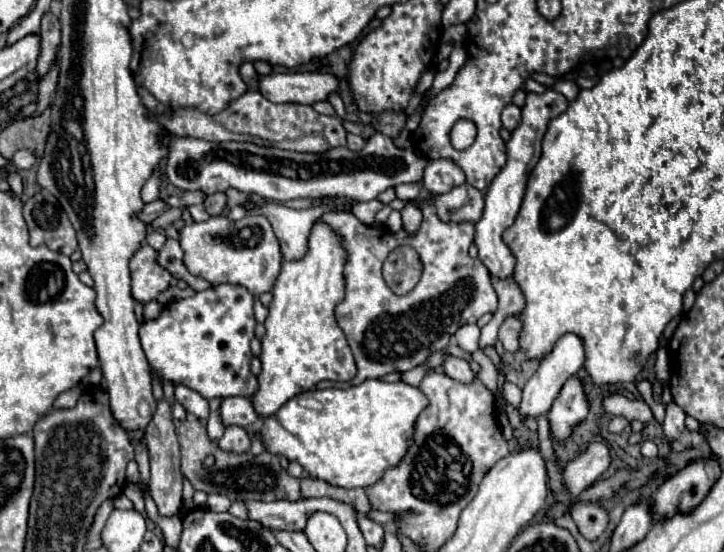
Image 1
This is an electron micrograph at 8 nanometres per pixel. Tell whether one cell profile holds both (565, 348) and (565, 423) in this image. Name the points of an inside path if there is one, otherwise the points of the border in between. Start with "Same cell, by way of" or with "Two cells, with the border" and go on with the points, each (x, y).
Two cells, with the border (547, 417), (563, 385), (570, 378), (577, 377)

